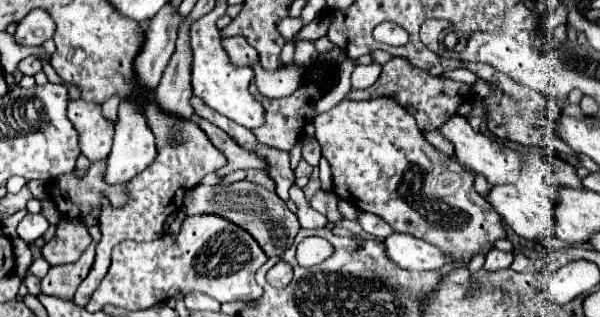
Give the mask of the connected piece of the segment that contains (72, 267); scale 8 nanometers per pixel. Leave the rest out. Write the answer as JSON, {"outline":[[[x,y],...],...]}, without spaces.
{"outline":[[[92,241],[76,263],[62,265],[62,267],[50,267],[48,275],[40,281],[42,293],[58,297],[58,299],[72,299],[78,283],[88,275],[90,267],[92,267],[94,247],[96,247],[96,243]]]}

